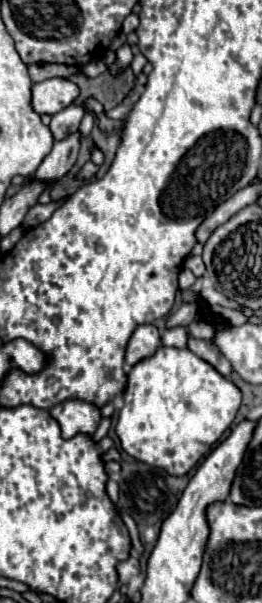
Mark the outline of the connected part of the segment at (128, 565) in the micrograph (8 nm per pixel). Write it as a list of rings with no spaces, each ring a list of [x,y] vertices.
[[[129,557],[129,559],[121,561],[121,563],[117,565],[117,573],[119,573],[119,581],[121,581],[121,583],[127,583],[127,581],[131,579],[131,575],[139,573],[139,561],[137,561],[135,557]]]

